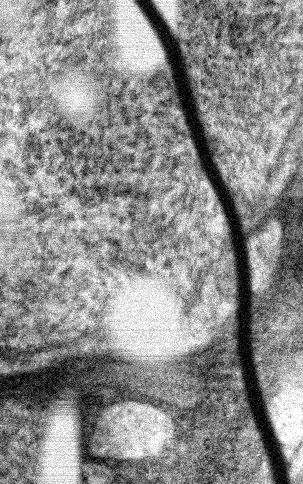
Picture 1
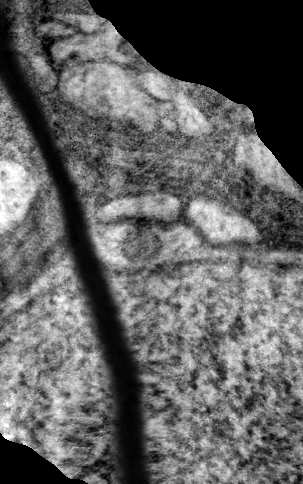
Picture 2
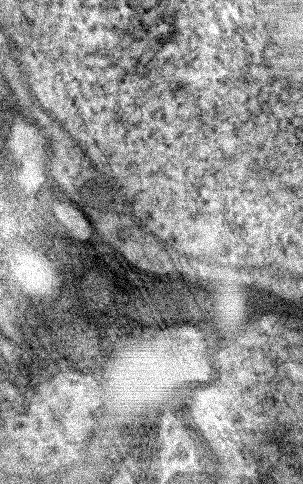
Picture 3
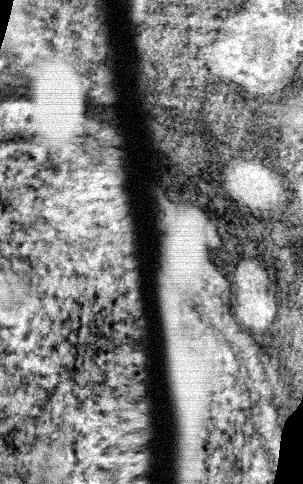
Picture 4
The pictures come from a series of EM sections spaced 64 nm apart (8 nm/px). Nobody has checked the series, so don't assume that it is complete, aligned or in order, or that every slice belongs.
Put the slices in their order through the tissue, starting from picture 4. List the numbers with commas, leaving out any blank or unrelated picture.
4, 3, 1, 2

